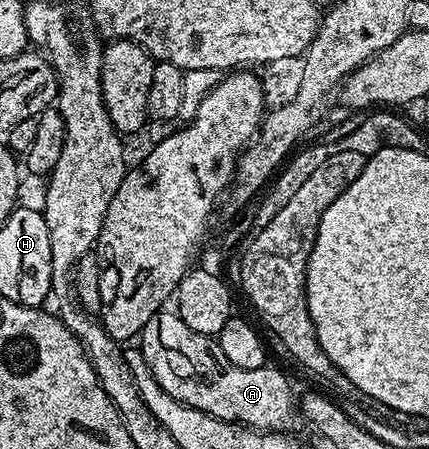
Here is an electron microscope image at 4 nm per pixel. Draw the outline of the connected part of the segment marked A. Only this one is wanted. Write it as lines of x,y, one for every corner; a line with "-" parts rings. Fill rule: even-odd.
160,311
152,319
148,319
148,323
142,329
140,334
140,348
144,359
148,363
148,367
152,371
152,375
156,379
156,383
160,388
162,388
165,393
172,395
172,399
176,399
181,403
181,405
191,405
194,409
199,409
204,411
208,415
212,415
216,419
221,421
233,421
237,424
247,426
251,429
256,429
259,431
282,431
287,427
285,425
290,425
294,421
294,413
296,417
296,393
290,390
290,385
286,382
286,377
278,369
270,369
271,367
263,367
260,369
245,369
244,367
236,367
236,363
228,363
228,355
224,355
224,351
220,351
217,340
214,337
209,337
204,335
200,331
192,331
192,327
188,327
188,323
184,323
184,319
178,317
177,312
170,311

